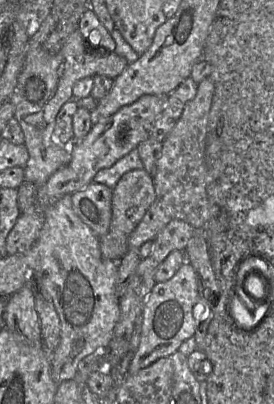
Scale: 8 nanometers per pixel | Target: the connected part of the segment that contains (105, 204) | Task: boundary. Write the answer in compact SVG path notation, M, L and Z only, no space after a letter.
M91 182L83 190L72 194L75 213L98 237L109 230L112 196L113 189L96 182Z

